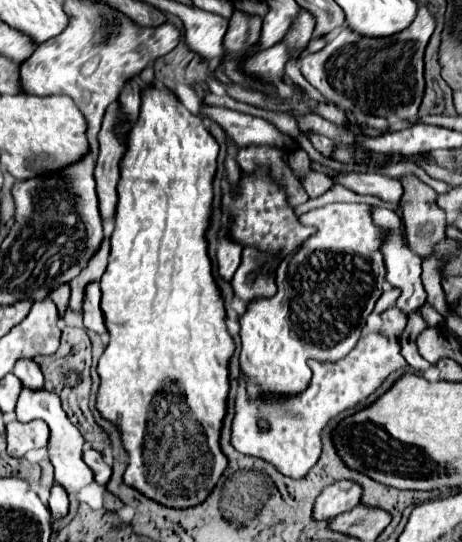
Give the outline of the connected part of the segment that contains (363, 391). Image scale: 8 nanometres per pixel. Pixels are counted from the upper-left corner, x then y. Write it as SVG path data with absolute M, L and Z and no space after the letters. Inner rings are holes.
M365 334L355 350L351 350L341 362L323 364L311 362L313 366L313 380L305 394L297 398L289 398L289 402L281 402L281 398L261 398L261 402L249 402L245 394L245 382L241 378L239 392L237 392L237 410L233 420L231 442L233 446L247 454L261 458L273 464L283 476L289 478L305 478L307 472L317 464L321 454L321 430L323 426L343 412L345 408L353 408L361 400L365 400L371 392L375 392L381 382L401 366L407 366L405 358L401 356L399 342L393 338L385 338L381 334ZM257 418L265 418L269 422L269 430L261 434L257 430Z

